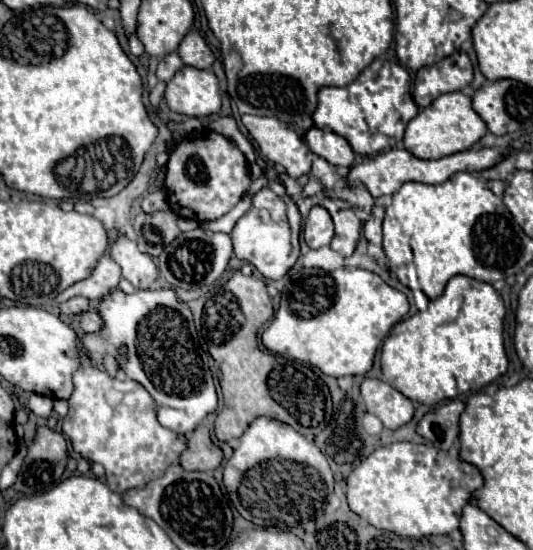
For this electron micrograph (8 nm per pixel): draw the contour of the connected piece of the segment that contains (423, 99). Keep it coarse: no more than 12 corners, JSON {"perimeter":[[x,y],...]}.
{"perimeter":[[465,51],[417,71],[413,99],[427,107],[473,79]]}

